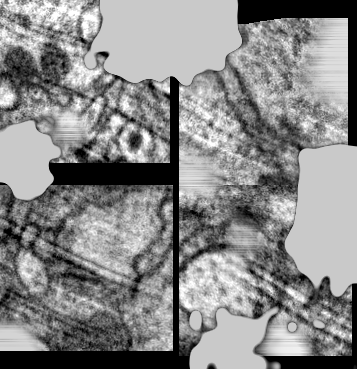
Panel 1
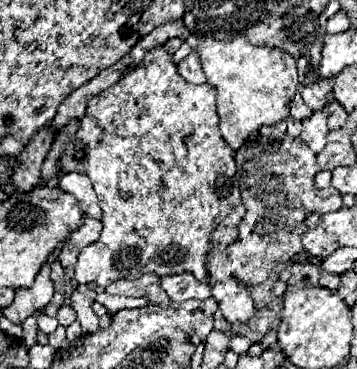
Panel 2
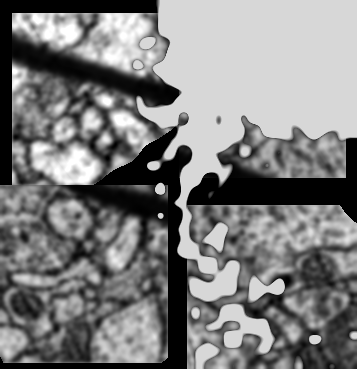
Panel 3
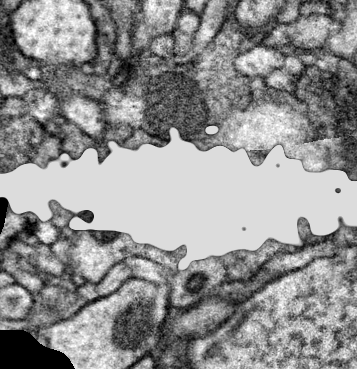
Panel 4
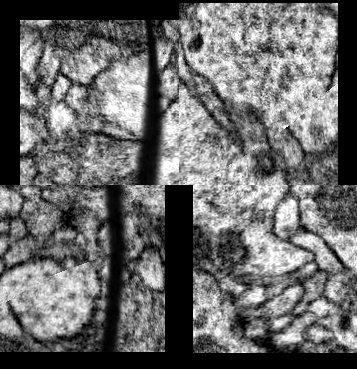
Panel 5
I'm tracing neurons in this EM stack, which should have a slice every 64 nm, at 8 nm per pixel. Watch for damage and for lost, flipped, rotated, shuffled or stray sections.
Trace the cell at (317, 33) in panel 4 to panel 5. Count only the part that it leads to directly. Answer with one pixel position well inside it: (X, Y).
(26, 46)

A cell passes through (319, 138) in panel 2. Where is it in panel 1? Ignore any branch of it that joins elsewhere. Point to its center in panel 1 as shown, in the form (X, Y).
(34, 274)

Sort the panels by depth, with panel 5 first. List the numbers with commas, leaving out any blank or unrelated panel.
5, 1, 4, 3, 2

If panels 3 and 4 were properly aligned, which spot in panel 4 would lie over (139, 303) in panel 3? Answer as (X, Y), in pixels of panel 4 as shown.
(79, 56)

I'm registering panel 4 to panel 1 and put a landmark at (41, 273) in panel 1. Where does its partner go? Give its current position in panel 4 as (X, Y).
(256, 71)

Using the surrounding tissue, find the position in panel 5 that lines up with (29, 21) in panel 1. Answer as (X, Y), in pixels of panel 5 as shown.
(219, 201)

